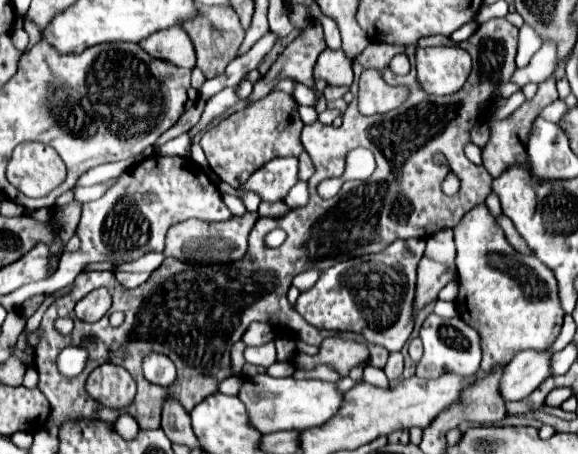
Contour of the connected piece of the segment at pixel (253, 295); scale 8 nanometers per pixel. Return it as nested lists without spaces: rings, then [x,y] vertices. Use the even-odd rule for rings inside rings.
[[[492,18],[480,24],[478,30],[466,42],[462,42],[462,48],[472,56],[472,72],[466,84],[456,94],[450,94],[446,98],[424,92],[414,76],[416,48],[444,44],[452,44],[452,40],[444,36],[428,36],[420,38],[416,46],[372,42],[360,54],[360,60],[364,60],[364,64],[356,60],[356,64],[352,66],[354,82],[350,86],[350,92],[354,96],[358,94],[358,78],[364,68],[388,68],[394,54],[404,52],[410,58],[412,70],[406,76],[396,76],[392,72],[392,84],[410,86],[410,98],[398,110],[378,116],[360,114],[358,100],[354,98],[344,112],[344,122],[340,128],[326,126],[320,120],[304,124],[302,146],[312,156],[322,154],[322,158],[314,158],[316,174],[308,180],[310,202],[304,208],[290,210],[288,216],[282,218],[258,218],[254,228],[250,230],[248,252],[244,254],[246,258],[206,266],[166,258],[164,264],[154,270],[142,286],[134,290],[122,288],[112,272],[96,270],[80,274],[80,282],[74,286],[74,290],[50,306],[38,328],[40,342],[36,344],[34,352],[34,364],[40,376],[38,390],[48,398],[52,406],[46,428],[50,428],[52,422],[60,426],[62,422],[72,418],[102,418],[104,422],[112,424],[116,422],[120,412],[132,414],[138,420],[140,428],[160,428],[160,410],[166,400],[176,398],[190,412],[206,396],[218,390],[218,384],[228,378],[230,348],[242,338],[252,322],[268,322],[274,330],[286,330],[294,334],[300,342],[320,346],[320,342],[326,338],[326,332],[302,320],[302,316],[288,302],[286,294],[296,274],[312,268],[320,262],[320,258],[326,258],[326,266],[334,266],[340,260],[348,260],[352,256],[380,252],[396,238],[426,238],[428,234],[432,236],[442,228],[454,228],[472,206],[484,202],[486,196],[492,192],[492,176],[488,176],[484,166],[476,166],[464,156],[464,146],[470,142],[470,130],[474,128],[474,124],[486,120],[488,108],[492,104],[490,100],[498,84],[508,82],[516,70],[514,58],[518,28],[508,24],[504,18]],[[358,146],[368,148],[378,156],[376,172],[368,180],[344,182],[334,198],[324,200],[316,192],[316,186],[326,178],[342,176],[346,170],[346,154]],[[438,152],[446,158],[448,168],[434,162],[434,156]],[[448,170],[452,170],[462,182],[456,196],[446,196],[440,190],[440,182]],[[274,228],[286,230],[288,240],[280,248],[268,250],[264,246],[264,236]],[[310,244],[318,244],[318,256],[310,254]],[[100,286],[112,292],[112,312],[124,310],[126,314],[126,320],[120,328],[110,328],[108,316],[94,324],[86,324],[74,318],[76,302]],[[54,316],[68,316],[74,320],[74,330],[70,336],[54,332]],[[76,342],[88,346],[90,360],[80,376],[66,378],[56,370],[56,356],[62,348]],[[148,352],[166,354],[176,364],[178,378],[174,380],[174,384],[170,384],[170,388],[154,386],[144,380],[140,364]],[[104,362],[124,366],[138,384],[134,402],[122,410],[110,410],[102,406],[94,398],[90,398],[84,388],[88,374]]]

